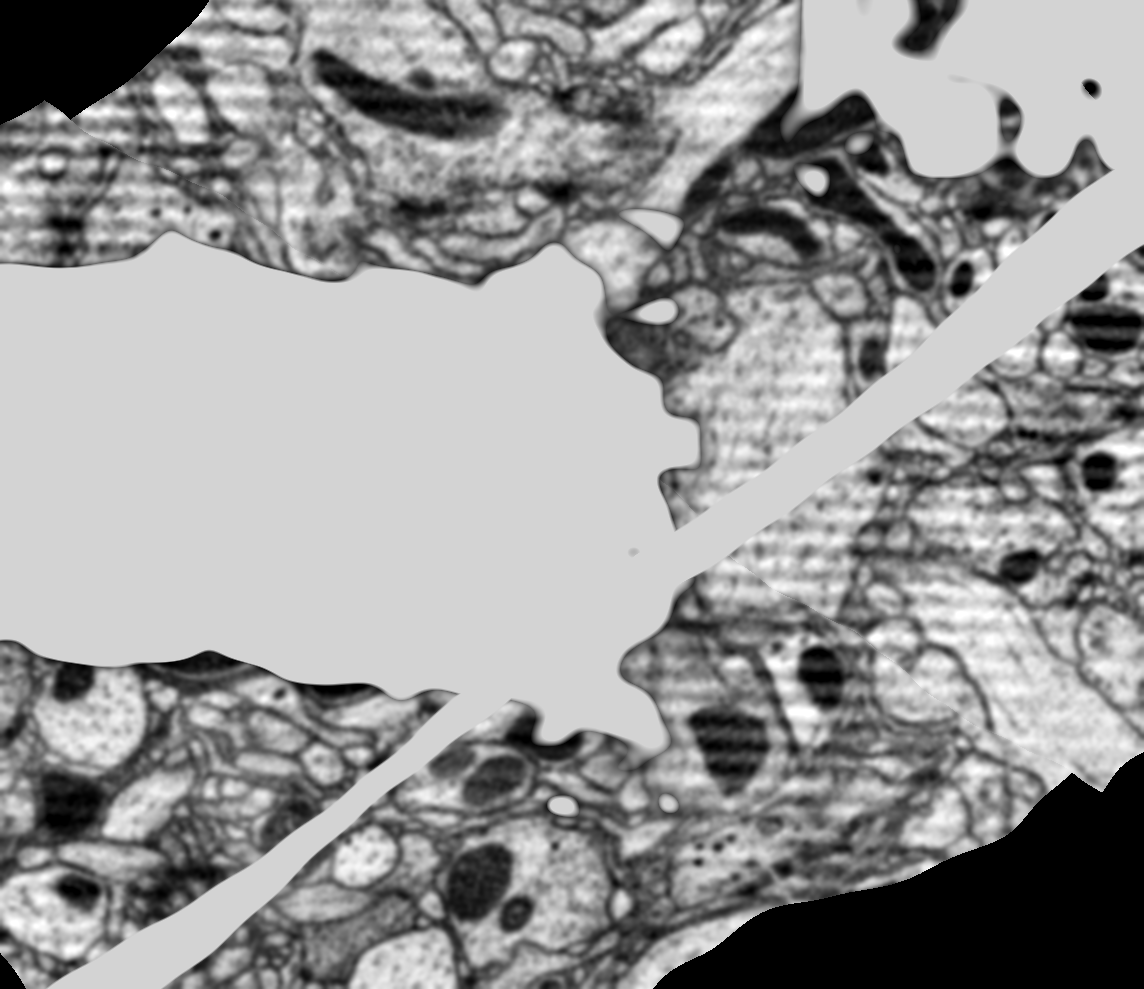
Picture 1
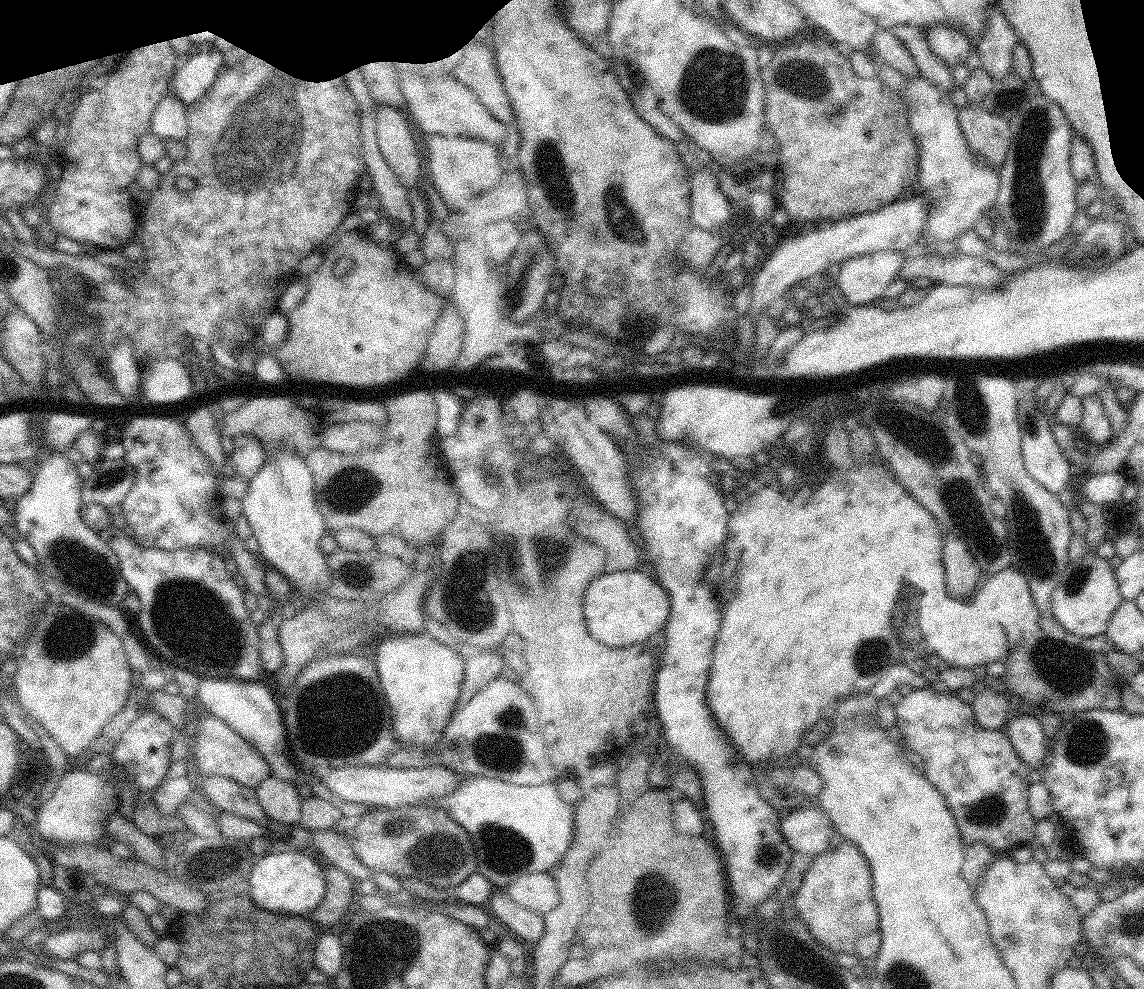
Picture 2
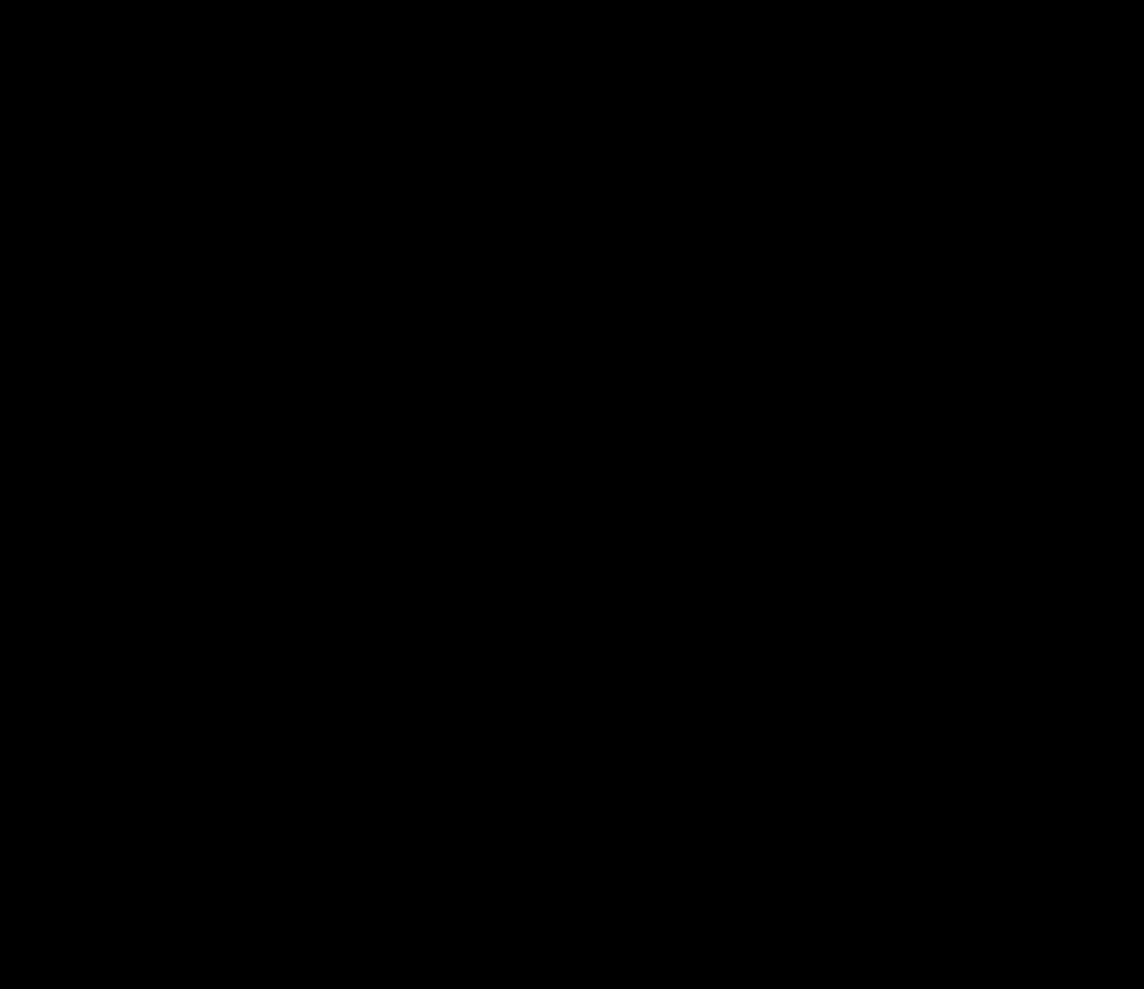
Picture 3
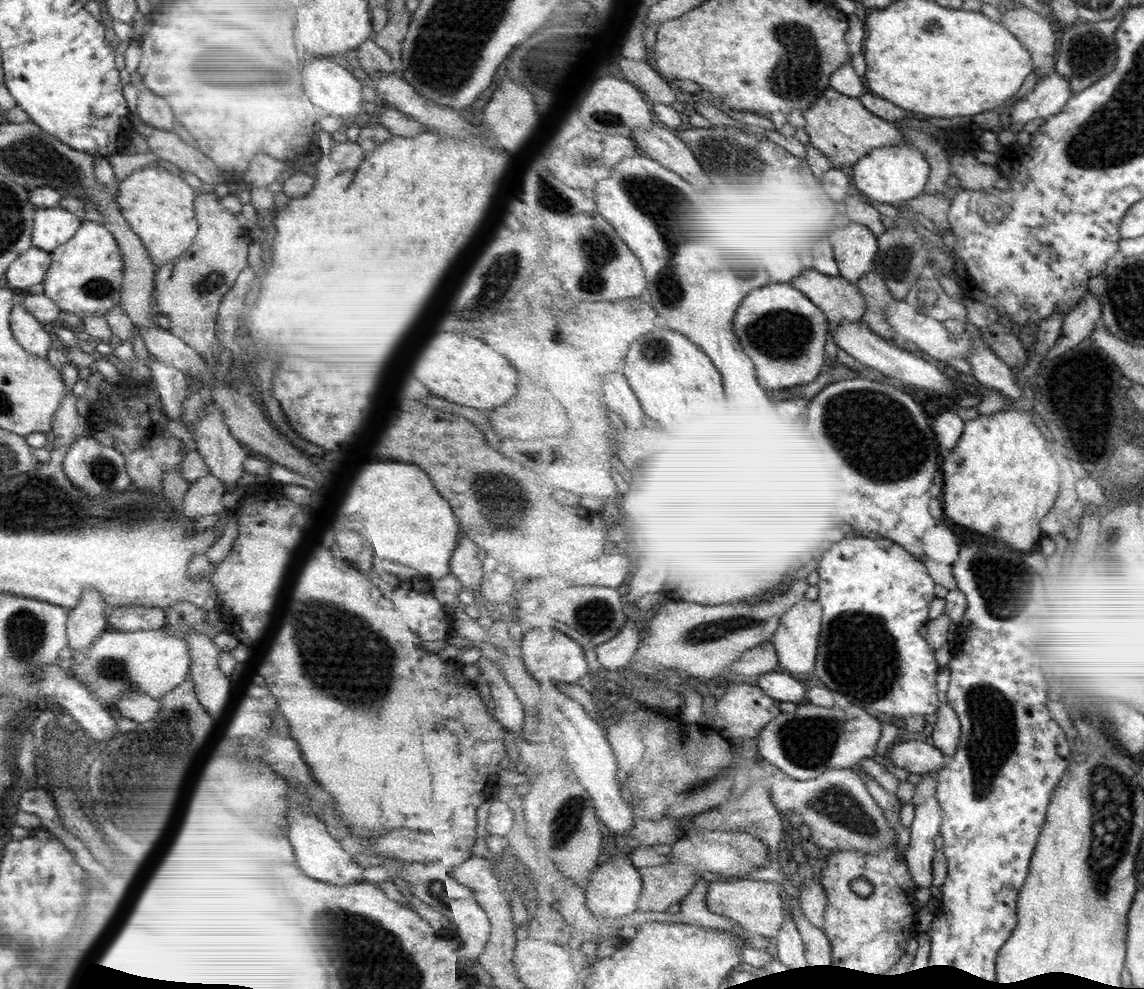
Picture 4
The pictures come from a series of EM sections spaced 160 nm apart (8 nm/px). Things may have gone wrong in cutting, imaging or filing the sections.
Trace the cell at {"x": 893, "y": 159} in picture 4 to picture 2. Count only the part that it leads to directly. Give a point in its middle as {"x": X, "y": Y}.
{"x": 291, "y": 882}

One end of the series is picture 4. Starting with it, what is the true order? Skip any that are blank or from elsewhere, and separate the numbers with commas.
4, 1, 2

